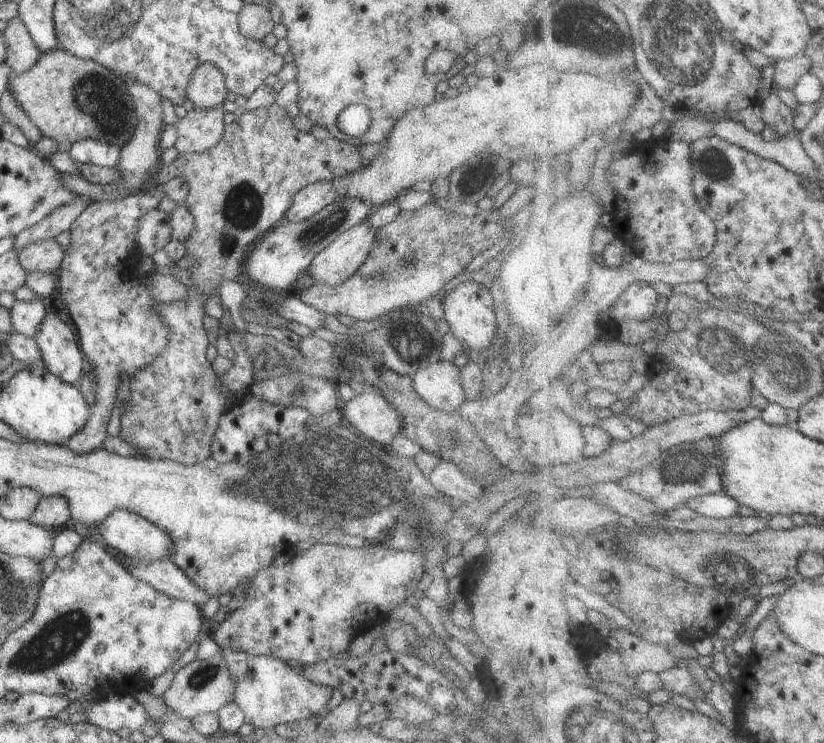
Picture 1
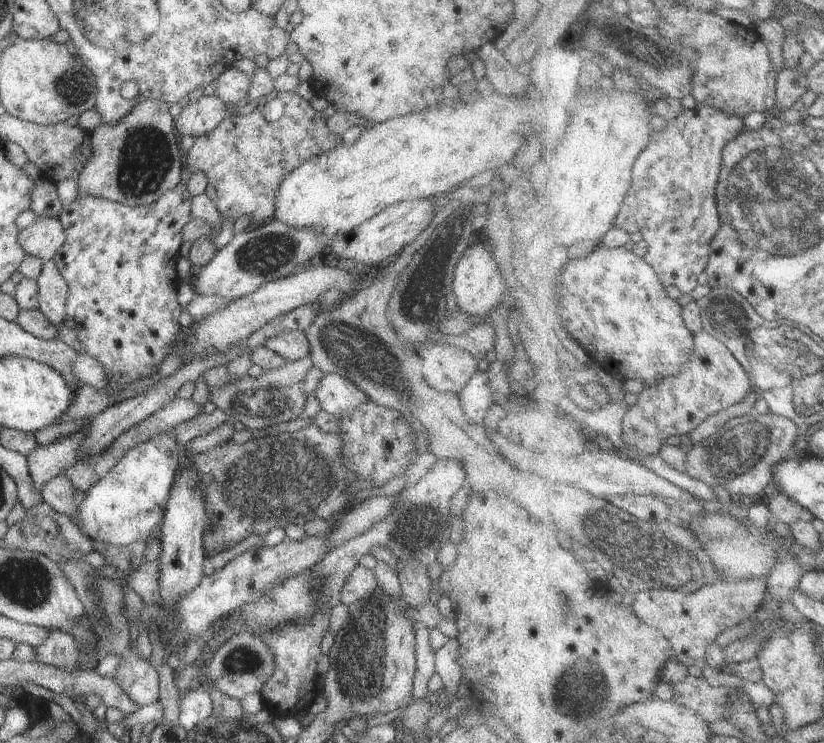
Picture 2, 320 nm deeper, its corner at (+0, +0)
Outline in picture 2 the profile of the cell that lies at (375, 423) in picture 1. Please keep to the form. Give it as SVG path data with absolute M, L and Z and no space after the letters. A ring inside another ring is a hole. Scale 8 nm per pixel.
M326 373L313 395L318 398L322 410L337 418L368 400L367 394L356 384L336 373Z

